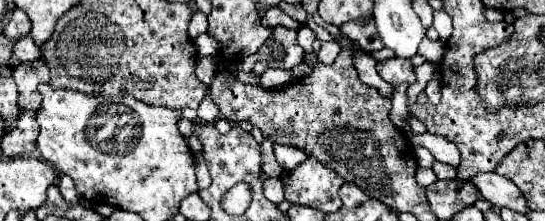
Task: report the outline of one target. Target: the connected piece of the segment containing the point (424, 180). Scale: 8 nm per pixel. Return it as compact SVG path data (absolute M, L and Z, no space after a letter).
M419 168L419 170L417 170L417 184L419 184L419 186L427 188L427 186L431 186L431 182L435 182L435 180L437 180L437 176L435 176L435 172L433 172L431 168Z

